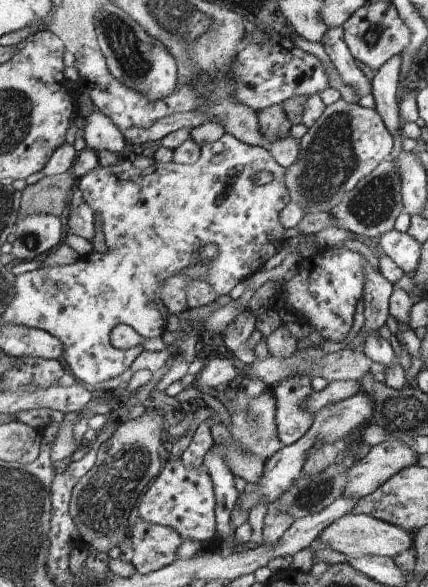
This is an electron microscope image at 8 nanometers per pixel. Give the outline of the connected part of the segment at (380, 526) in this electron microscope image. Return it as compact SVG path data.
M352 512L335 520L328 528L325 528L324 532L321 532L321 542L327 548L347 554L350 558L363 557L364 555L394 558L401 552L410 549L412 536L396 525L378 520L364 513Z

